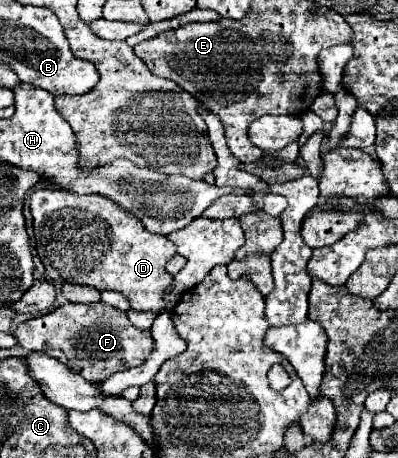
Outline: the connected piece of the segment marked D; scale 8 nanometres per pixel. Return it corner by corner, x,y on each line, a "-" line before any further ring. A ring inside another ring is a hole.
35,190
31,194
31,216
35,226
37,254
45,266
45,274
53,282
71,282
85,284
97,290
115,290
121,292
133,310
167,310
167,294
173,282
173,276
167,274
165,264
177,254
175,244
167,236
151,234
139,218
133,218
131,212
119,208
111,198
103,194
67,194
65,190

